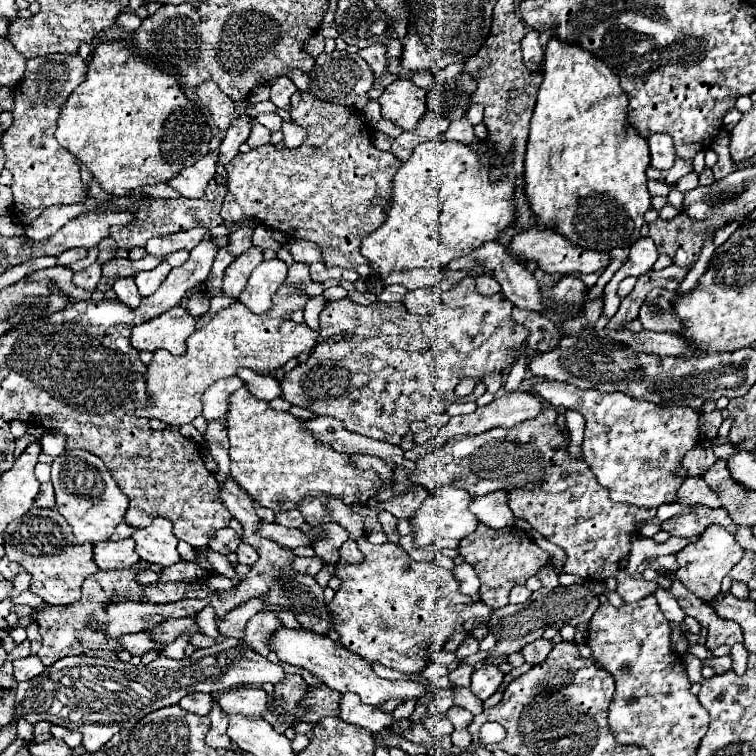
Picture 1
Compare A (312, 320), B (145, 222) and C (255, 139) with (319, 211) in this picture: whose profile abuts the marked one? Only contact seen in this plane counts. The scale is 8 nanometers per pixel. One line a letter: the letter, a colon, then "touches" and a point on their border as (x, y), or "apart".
A: apart
B: touches (221, 205)
C: touches (260, 145)

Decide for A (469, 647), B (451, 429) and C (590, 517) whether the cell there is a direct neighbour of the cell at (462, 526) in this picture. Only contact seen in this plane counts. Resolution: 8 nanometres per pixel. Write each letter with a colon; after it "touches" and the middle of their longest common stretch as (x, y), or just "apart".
A: apart
B: apart
C: touches (453, 487)

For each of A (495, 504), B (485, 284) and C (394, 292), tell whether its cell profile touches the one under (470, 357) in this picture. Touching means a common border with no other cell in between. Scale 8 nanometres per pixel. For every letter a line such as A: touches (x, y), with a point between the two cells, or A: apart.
A: apart
B: touches (482, 293)
C: touches (389, 302)

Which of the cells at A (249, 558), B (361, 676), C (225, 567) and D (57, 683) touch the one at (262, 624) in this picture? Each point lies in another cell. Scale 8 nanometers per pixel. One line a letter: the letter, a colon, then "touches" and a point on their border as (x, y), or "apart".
A: apart
B: touches (272, 638)
C: apart
D: touches (253, 648)

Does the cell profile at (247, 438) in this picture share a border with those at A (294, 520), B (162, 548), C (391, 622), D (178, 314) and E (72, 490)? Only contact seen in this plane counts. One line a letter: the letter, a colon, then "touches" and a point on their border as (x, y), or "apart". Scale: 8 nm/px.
A: touches (287, 510)
B: apart
C: touches (325, 495)
D: apart
E: apart

